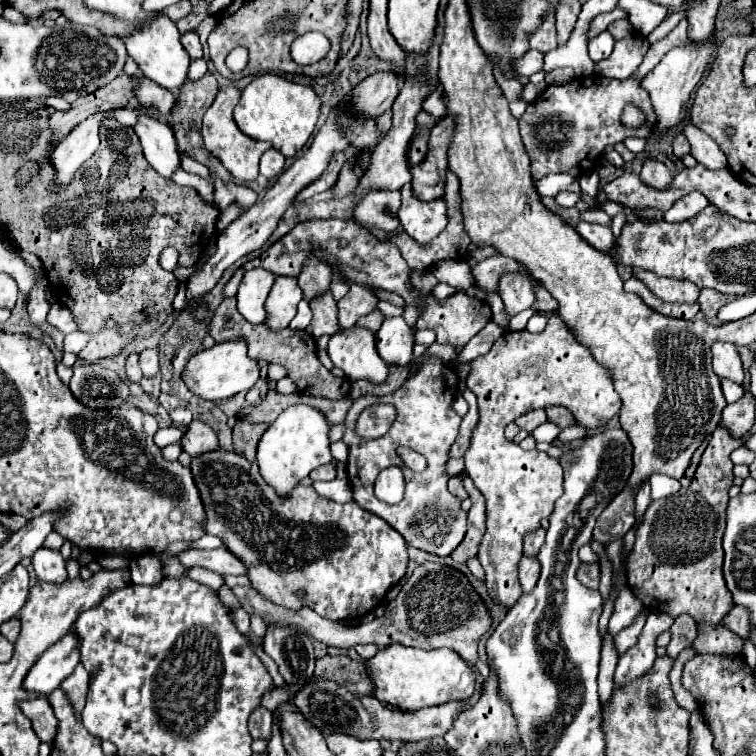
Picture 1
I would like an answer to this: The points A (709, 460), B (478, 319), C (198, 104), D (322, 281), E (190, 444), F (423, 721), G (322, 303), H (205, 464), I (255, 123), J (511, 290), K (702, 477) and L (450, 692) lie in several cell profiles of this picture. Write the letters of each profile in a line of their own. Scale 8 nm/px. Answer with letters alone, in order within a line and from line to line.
A K
B
C
D
E
F
G
H
I
J
L

